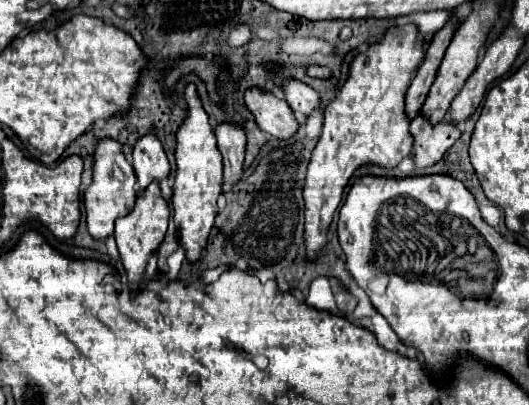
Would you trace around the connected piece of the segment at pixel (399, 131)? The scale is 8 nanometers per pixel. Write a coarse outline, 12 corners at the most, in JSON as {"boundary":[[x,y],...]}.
{"boundary":[[416,24],[350,62],[312,152],[306,256],[326,244],[354,170],[412,152],[404,96]]}

